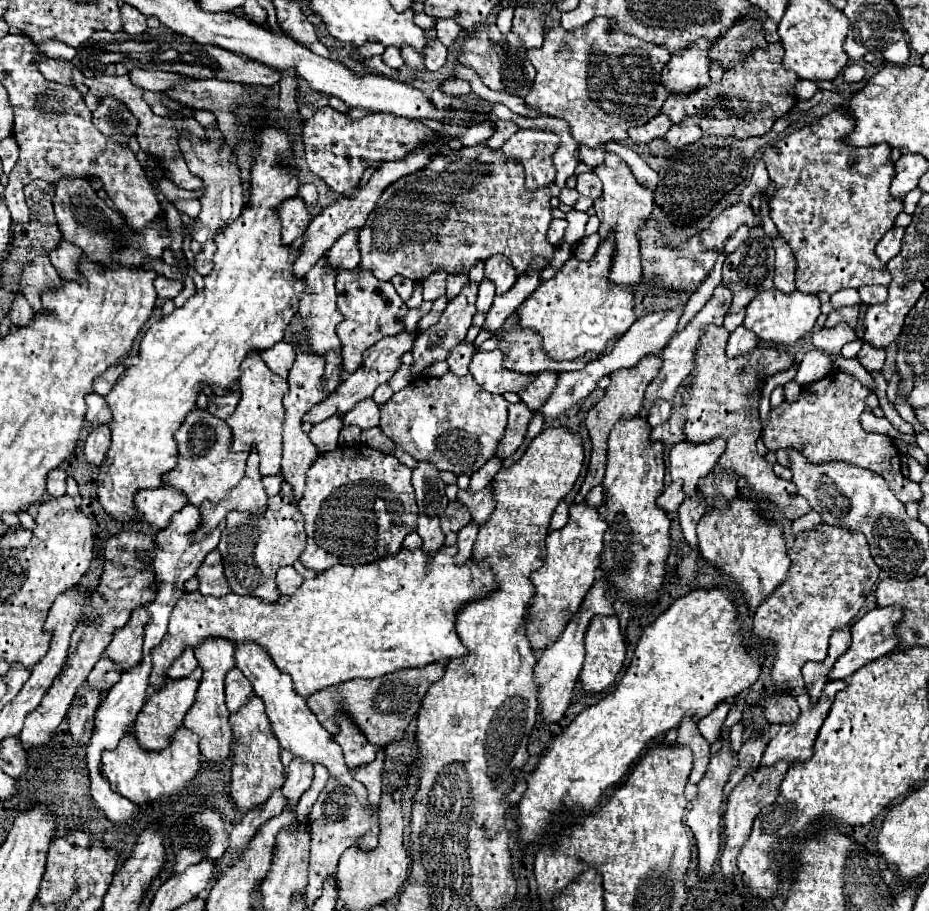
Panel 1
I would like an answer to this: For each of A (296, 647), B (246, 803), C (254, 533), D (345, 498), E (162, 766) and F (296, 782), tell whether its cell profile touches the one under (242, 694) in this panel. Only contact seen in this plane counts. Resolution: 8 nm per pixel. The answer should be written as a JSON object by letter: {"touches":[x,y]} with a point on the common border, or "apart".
{"A":"apart","B":{"touches":[242,705]},"C":"apart","D":"apart","E":"apart","F":"apart"}

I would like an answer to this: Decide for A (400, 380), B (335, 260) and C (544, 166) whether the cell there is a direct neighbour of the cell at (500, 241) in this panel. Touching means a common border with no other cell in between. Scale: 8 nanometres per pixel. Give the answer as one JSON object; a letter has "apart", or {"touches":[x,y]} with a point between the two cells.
{"A":"apart","B":{"touches":[358,248]},"C":{"touches":[522,171]}}

